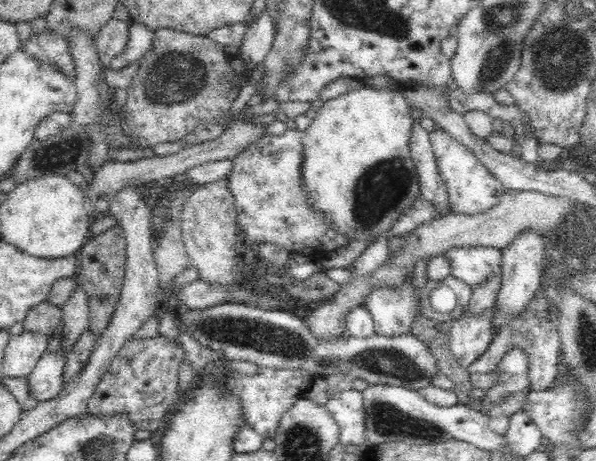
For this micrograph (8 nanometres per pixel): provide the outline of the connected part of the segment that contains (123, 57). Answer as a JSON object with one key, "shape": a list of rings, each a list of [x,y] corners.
{"shape":[[[130,21],[127,46],[114,57],[110,67],[117,70],[139,61],[153,44],[153,33],[146,25],[138,21]]]}

